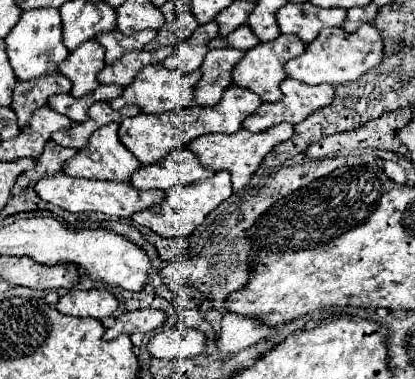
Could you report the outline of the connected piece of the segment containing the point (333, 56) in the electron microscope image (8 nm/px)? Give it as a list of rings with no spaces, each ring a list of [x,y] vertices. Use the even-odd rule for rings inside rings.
[[[365,24],[357,28],[357,32],[351,32],[351,34],[337,26],[325,26],[321,28],[321,34],[311,44],[307,44],[307,50],[301,56],[291,58],[285,64],[285,72],[289,78],[295,78],[303,84],[313,86],[313,84],[327,82],[331,86],[339,86],[339,84],[357,80],[369,68],[377,66],[381,60],[383,60],[383,42],[375,26]]]

